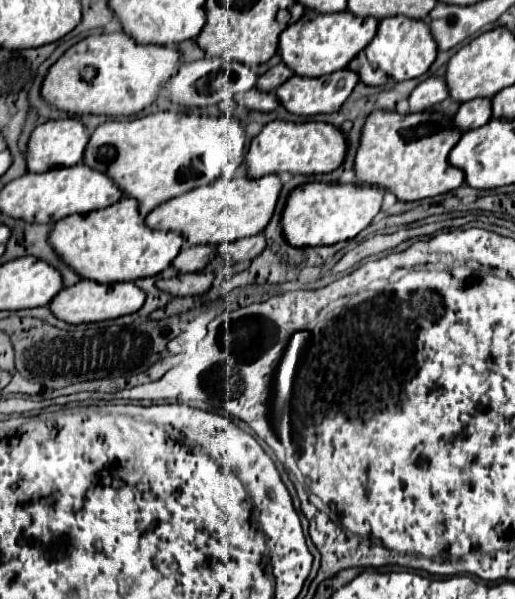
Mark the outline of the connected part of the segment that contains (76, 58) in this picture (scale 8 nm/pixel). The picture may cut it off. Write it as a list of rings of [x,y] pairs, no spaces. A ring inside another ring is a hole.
[[[113,32],[113,34],[93,34],[83,38],[81,42],[73,44],[49,70],[47,76],[41,82],[41,98],[55,106],[57,110],[63,110],[67,114],[103,114],[103,116],[131,116],[147,108],[159,94],[161,86],[177,72],[177,64],[181,60],[181,54],[171,46],[141,46],[125,32]],[[83,66],[95,66],[97,78],[91,84],[81,82],[79,72]]]

